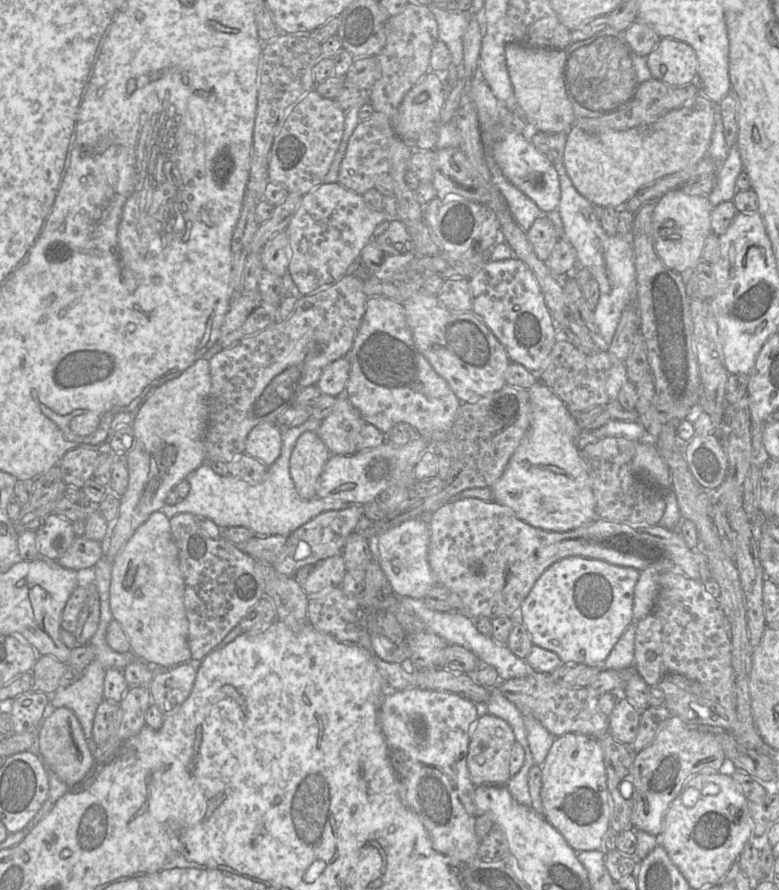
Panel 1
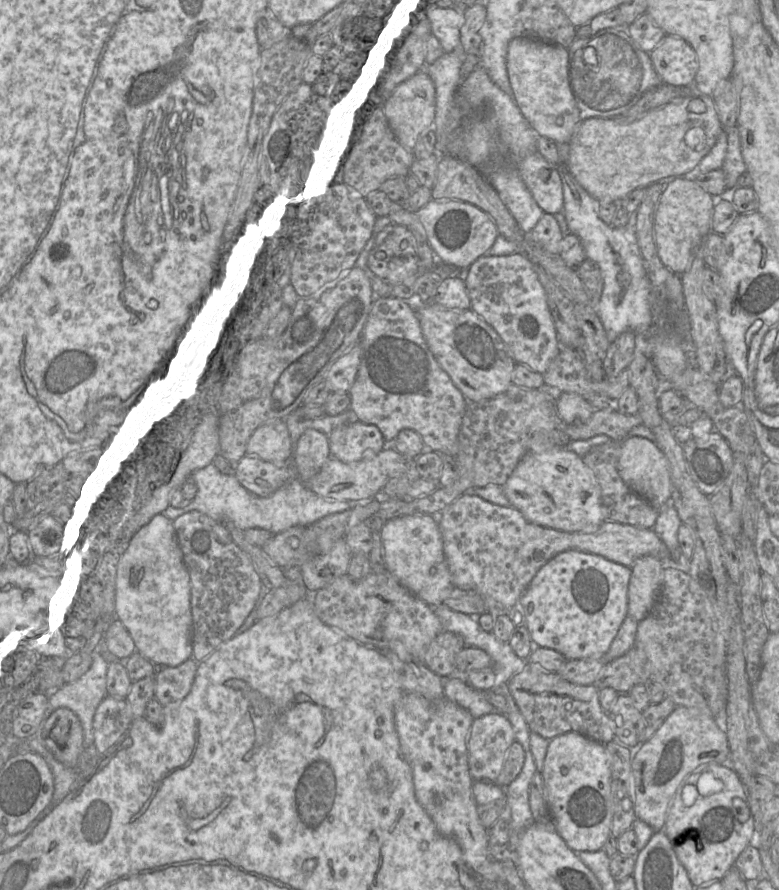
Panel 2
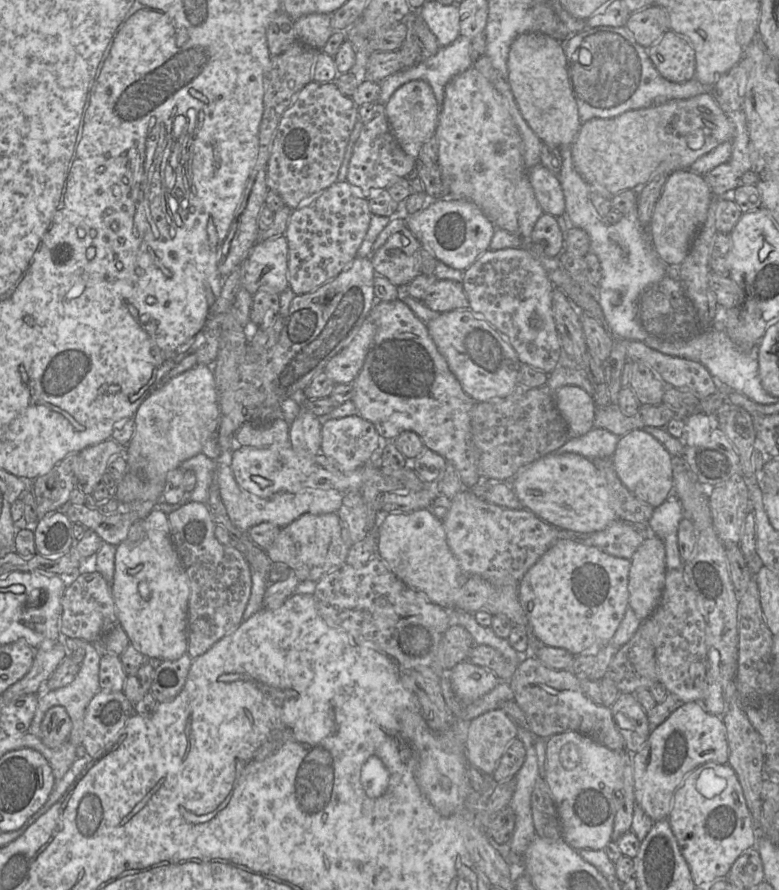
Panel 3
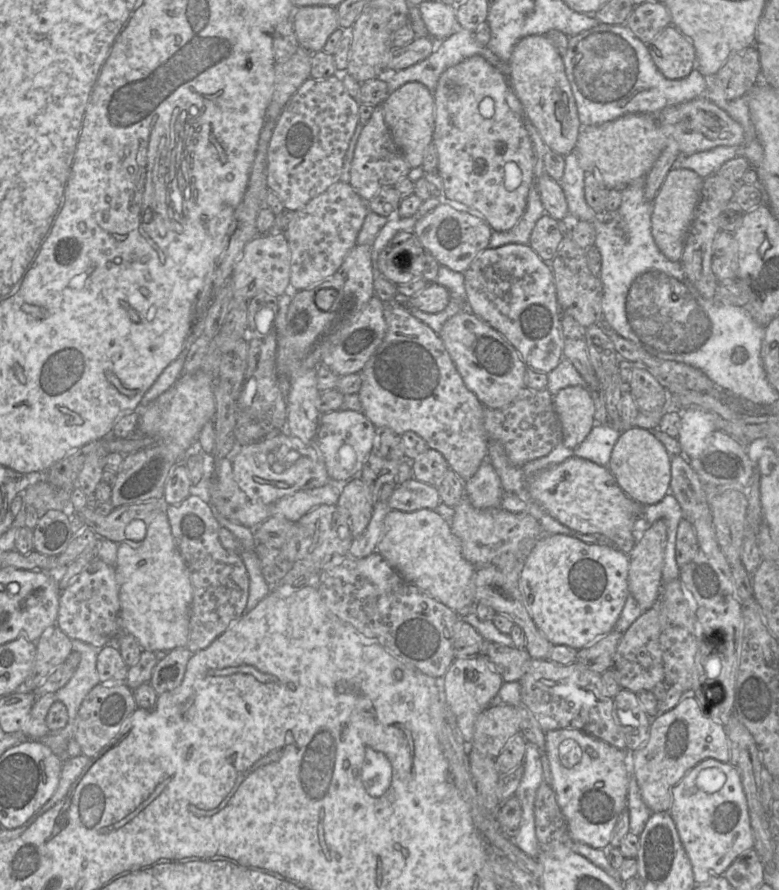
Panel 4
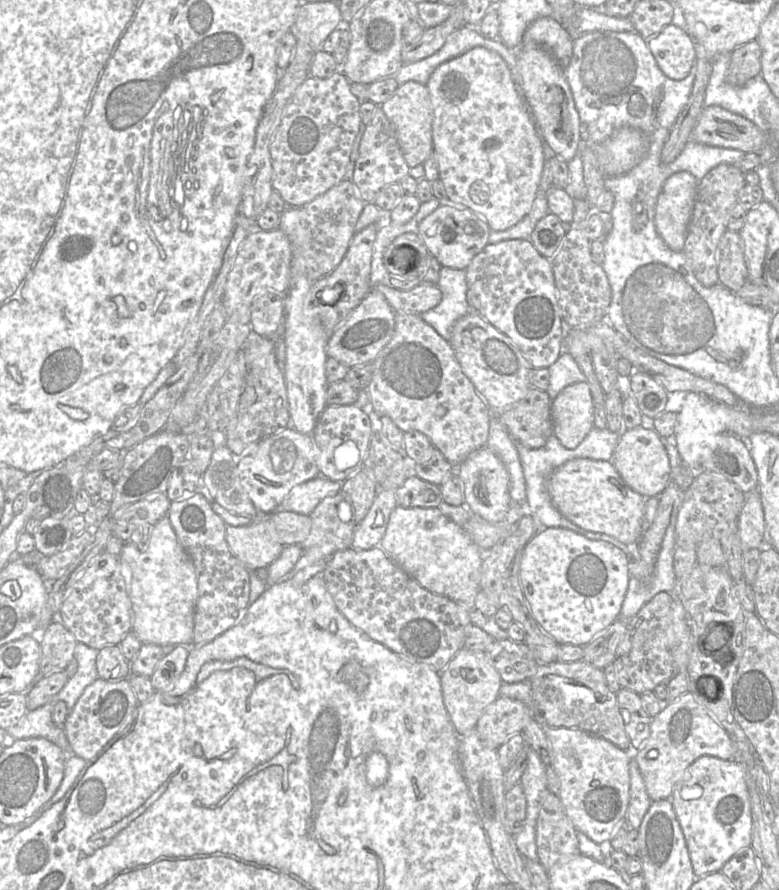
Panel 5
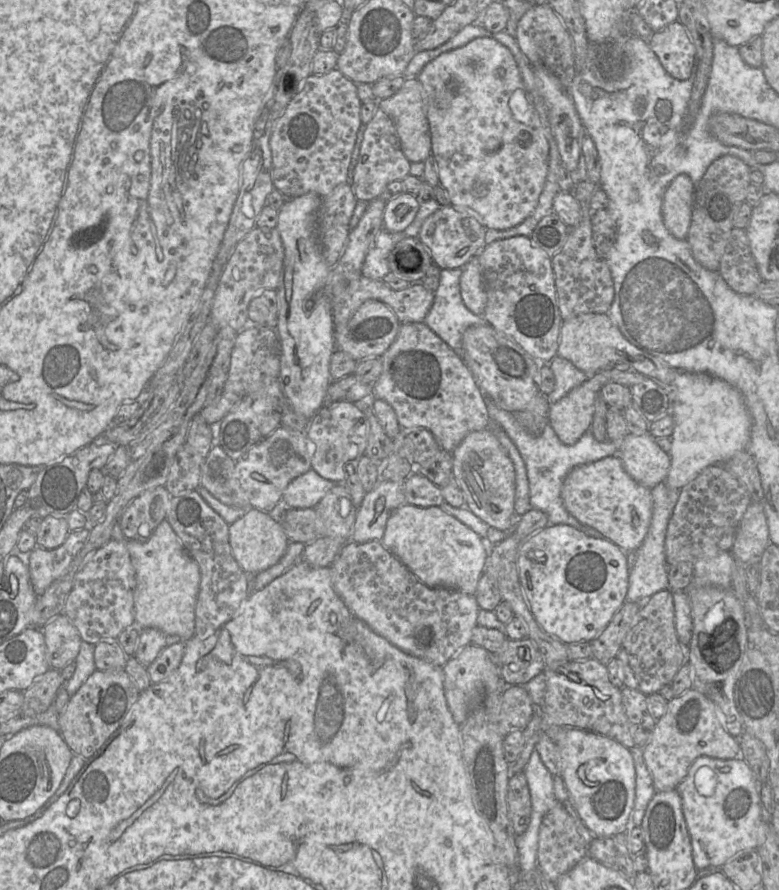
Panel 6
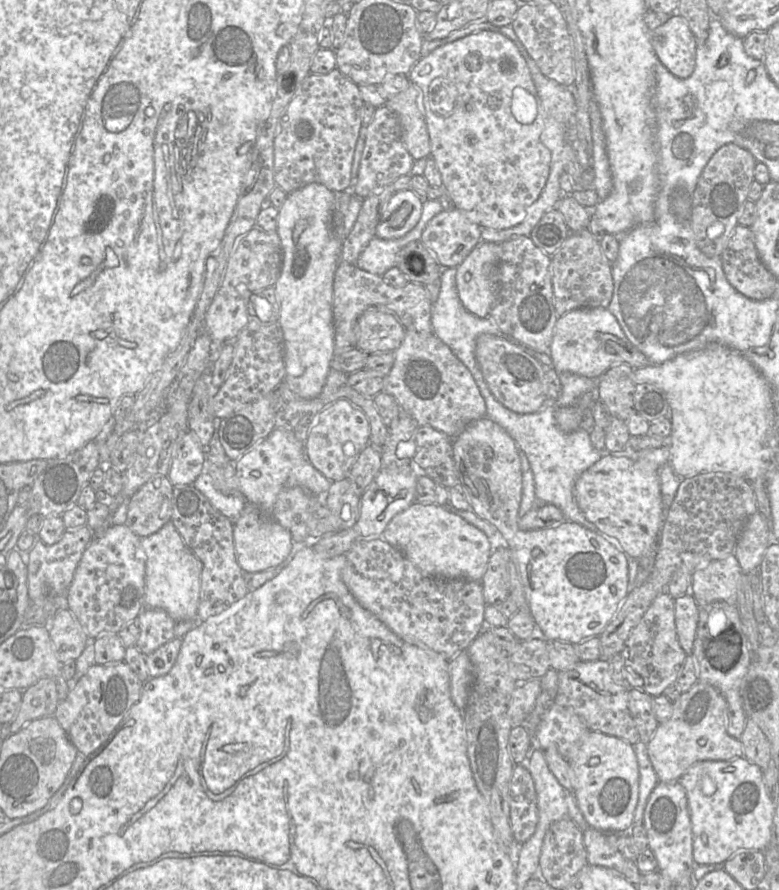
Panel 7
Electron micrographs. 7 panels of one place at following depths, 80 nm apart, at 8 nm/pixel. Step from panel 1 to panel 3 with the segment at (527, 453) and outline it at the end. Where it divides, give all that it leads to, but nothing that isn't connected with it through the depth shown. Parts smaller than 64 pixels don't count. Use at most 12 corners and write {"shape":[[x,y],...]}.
{"shape":[[550,453],[510,481],[521,506],[591,534],[617,520],[604,476]]}

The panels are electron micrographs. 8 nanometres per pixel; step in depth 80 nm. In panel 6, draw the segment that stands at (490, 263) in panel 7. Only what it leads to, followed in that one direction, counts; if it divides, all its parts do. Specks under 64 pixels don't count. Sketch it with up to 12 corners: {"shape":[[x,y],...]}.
{"shape":[[478,256],[463,267],[465,306],[483,315],[487,296]]}

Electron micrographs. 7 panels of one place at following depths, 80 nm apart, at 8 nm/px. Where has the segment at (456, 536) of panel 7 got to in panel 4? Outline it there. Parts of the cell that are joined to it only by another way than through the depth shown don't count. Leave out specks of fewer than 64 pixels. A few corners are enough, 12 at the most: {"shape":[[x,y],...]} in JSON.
{"shape":[[391,510],[376,551],[459,616],[477,568],[434,510]]}

